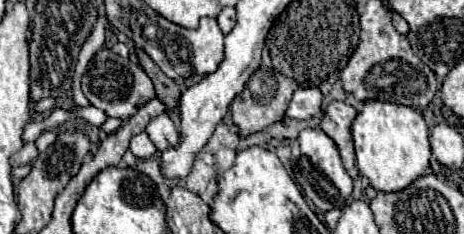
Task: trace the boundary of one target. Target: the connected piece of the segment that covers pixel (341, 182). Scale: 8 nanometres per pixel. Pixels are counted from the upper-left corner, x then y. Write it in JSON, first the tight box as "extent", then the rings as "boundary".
{"extent":[290,128,352,212],"boundary":[[[306,128],[300,132],[298,140],[294,142],[290,162],[298,186],[318,210],[328,212],[334,208],[344,208],[348,204],[352,194],[352,178],[348,176],[348,172],[340,162],[340,152],[336,142],[328,138],[322,128]]]}

